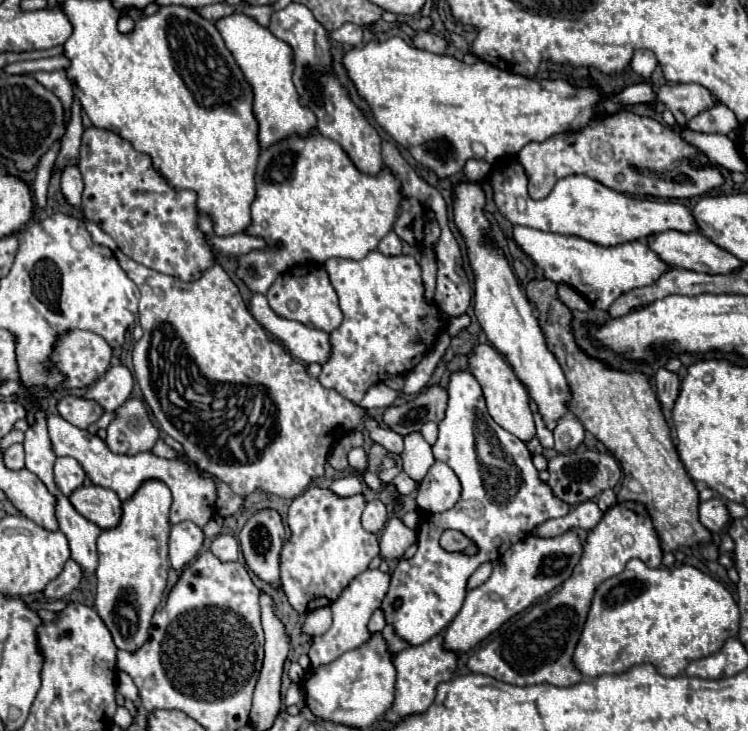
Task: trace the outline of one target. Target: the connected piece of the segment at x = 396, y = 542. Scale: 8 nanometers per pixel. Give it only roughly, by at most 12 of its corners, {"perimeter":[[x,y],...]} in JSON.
{"perimeter":[[401,517],[385,523],[381,557],[399,559],[417,541]]}

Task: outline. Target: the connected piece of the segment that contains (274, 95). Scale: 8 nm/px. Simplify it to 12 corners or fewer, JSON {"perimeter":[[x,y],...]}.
{"perimeter":[[247,15],[217,29],[253,87],[261,147],[315,127],[291,47]]}

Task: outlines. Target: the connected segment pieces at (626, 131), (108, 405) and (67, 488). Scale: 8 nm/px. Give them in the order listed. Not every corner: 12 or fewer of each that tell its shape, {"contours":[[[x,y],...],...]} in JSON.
{"contours":[[[631,111],[529,143],[533,199],[569,175],[697,197],[725,183],[673,129]],[[115,365],[83,397],[115,411],[133,389],[131,371]],[[57,457],[55,483],[63,495],[81,487],[85,473],[73,457]]]}

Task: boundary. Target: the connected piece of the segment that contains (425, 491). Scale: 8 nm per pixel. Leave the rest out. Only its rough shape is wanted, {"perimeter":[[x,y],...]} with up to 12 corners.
{"perimeter":[[435,461],[417,489],[417,507],[443,513],[459,501],[453,469]]}

